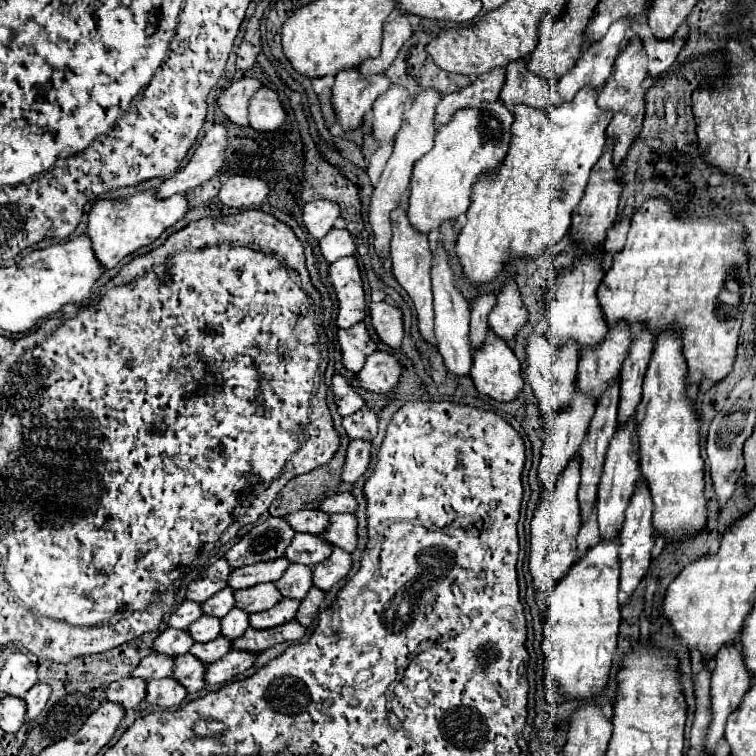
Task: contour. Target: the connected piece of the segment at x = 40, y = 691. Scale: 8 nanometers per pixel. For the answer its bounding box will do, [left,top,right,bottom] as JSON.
[23,683,51,721]

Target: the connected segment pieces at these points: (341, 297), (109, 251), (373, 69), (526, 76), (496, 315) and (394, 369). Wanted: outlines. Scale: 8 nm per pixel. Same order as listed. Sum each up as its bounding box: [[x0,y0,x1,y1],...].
[[329,257,365,327],[85,193,189,269],[359,11,413,77],[455,59,609,289],[489,281,527,345],[355,351,401,393]]

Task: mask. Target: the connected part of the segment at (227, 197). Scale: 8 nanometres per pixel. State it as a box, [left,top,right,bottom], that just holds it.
[219,175,269,209]

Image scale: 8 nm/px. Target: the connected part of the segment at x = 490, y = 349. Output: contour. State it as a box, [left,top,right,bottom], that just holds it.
[473,333,523,401]

